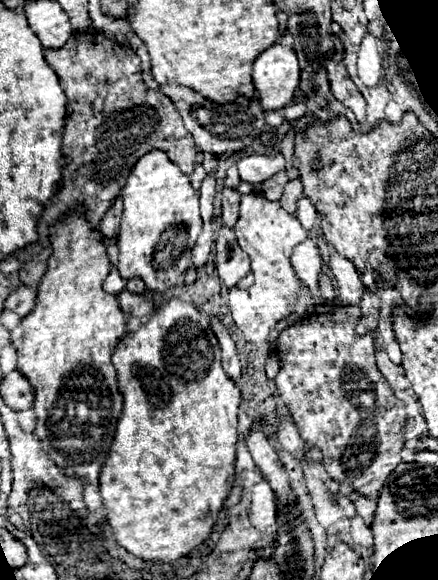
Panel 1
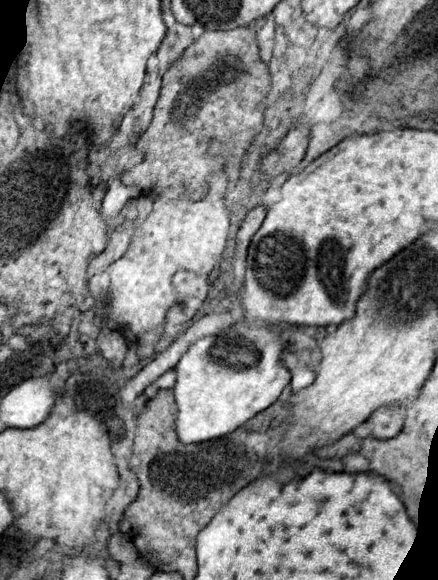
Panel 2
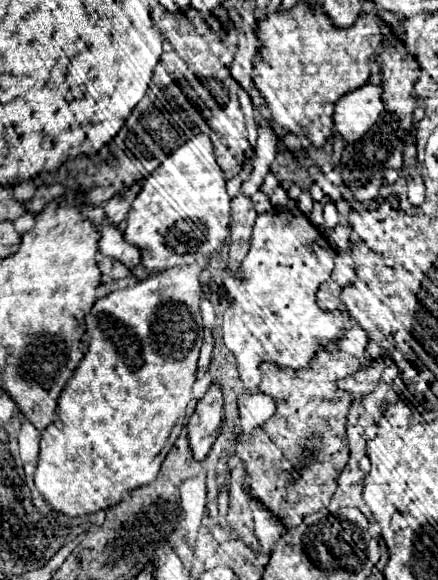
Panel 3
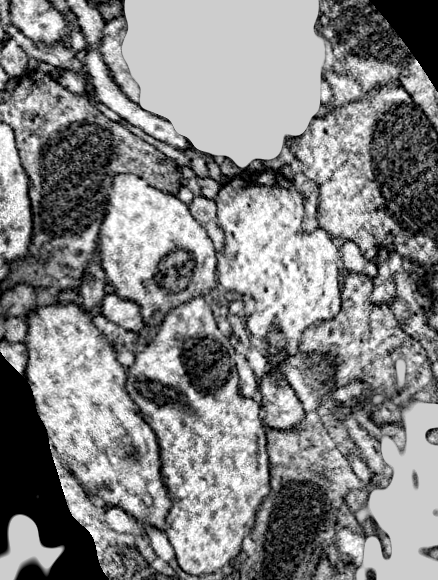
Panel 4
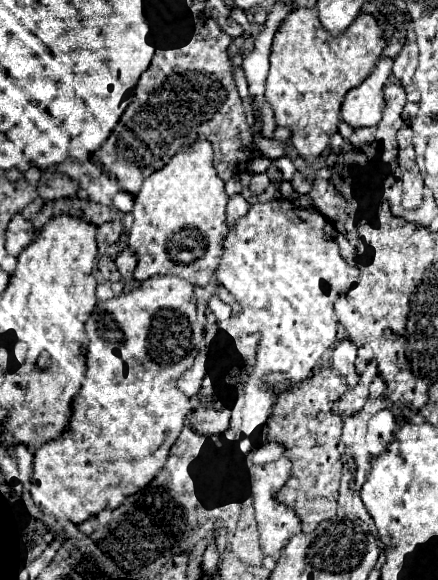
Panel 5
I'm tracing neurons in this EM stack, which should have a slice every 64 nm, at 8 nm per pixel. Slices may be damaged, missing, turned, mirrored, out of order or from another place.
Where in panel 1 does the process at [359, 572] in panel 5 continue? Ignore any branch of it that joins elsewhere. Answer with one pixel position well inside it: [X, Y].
[421, 501]

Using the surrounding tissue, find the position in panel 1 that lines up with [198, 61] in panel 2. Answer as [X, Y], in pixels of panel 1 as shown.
[385, 434]

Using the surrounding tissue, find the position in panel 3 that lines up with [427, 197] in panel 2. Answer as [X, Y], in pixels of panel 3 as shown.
[63, 444]

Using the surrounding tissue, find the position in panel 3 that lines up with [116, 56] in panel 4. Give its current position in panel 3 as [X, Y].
[283, 41]

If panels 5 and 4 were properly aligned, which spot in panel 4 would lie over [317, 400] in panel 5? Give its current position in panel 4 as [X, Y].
[362, 317]

